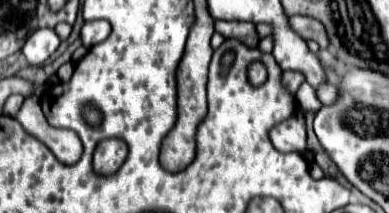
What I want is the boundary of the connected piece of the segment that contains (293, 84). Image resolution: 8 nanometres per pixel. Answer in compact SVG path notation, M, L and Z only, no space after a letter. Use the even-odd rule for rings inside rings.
M284 72L284 74L282 74L282 82L284 82L284 86L294 94L294 92L300 88L300 84L304 82L304 78L302 78L298 72Z

